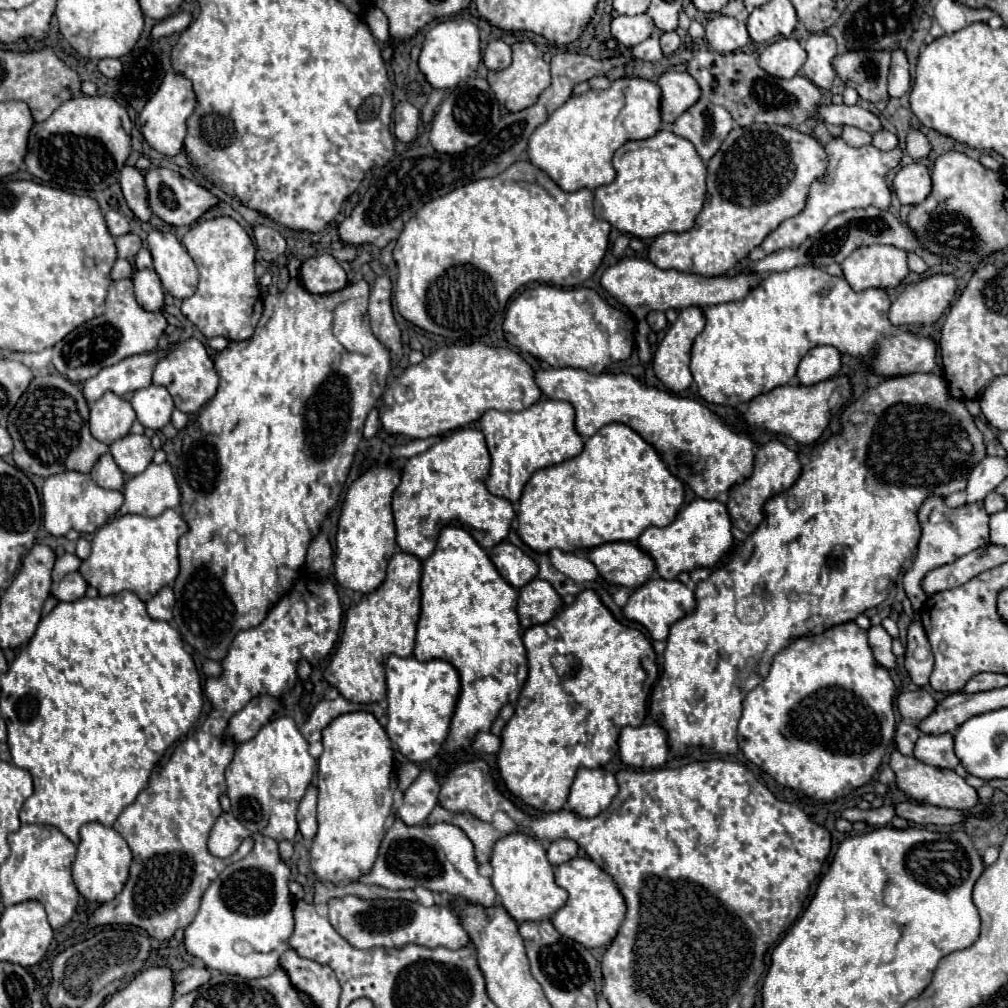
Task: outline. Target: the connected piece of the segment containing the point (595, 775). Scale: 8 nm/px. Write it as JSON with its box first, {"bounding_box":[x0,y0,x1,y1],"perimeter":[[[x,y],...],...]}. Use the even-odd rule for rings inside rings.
{"bounding_box":[569,767,617,817],"perimeter":[[[581,767],[569,793],[569,809],[581,817],[595,817],[605,811],[617,795],[617,781],[611,771]]]}

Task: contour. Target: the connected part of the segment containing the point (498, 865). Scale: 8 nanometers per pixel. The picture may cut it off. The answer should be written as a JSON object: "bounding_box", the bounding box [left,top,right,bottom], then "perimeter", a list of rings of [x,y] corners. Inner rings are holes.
{"bounding_box":[491,833,567,923],"perimeter":[[[509,833],[501,837],[493,847],[491,865],[493,865],[491,883],[499,897],[499,903],[517,923],[551,919],[551,915],[567,901],[567,891],[561,889],[553,879],[553,867],[547,861],[543,843],[533,835]]]}

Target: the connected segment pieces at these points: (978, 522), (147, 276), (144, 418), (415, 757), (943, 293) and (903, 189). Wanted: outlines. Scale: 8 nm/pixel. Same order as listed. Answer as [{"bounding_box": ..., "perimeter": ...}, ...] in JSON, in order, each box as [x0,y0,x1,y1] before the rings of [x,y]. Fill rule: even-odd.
[{"bounding_box":[903,495,989,611],"perimeter":[[[935,495],[931,499],[933,499],[933,511],[931,511],[929,523],[925,527],[929,531],[929,555],[919,555],[919,551],[917,551],[911,571],[907,571],[905,577],[903,577],[905,593],[911,599],[915,611],[921,611],[921,605],[927,599],[927,593],[923,591],[923,579],[929,571],[933,571],[937,567],[943,567],[947,563],[953,563],[959,557],[967,555],[967,553],[971,553],[979,547],[985,547],[989,543],[989,515],[985,513],[981,501],[958,508],[950,508],[947,507],[945,499],[939,497],[939,495]]]},{"bounding_box":[131,269,163,311],"perimeter":[[[139,269],[131,279],[139,305],[147,311],[159,311],[163,307],[163,287],[155,269]]]},{"bounding_box":[131,385,175,431],"perimeter":[[[149,385],[145,389],[135,391],[131,405],[137,413],[137,421],[143,427],[151,427],[155,431],[163,429],[171,421],[171,413],[175,409],[171,393],[157,385]]]},{"bounding_box":[385,655,459,763],"perimeter":[[[391,655],[387,659],[387,717],[389,717],[389,723],[385,727],[387,731],[387,737],[397,745],[397,749],[413,763],[421,763],[421,761],[429,761],[433,759],[441,745],[445,743],[445,737],[447,737],[447,731],[449,731],[449,723],[451,723],[451,715],[453,715],[453,709],[455,709],[455,703],[457,703],[457,695],[459,695],[459,675],[457,675],[457,669],[447,663],[447,661],[441,661],[441,659],[431,659],[431,661],[417,661],[415,657],[397,657],[397,655]]]},{"bounding_box":[889,275,955,327],"perimeter":[[[931,275],[923,281],[919,281],[913,287],[907,287],[899,299],[891,305],[889,311],[889,321],[895,327],[903,327],[903,325],[933,325],[943,313],[945,309],[951,305],[953,297],[955,297],[955,279],[949,275]]]},{"bounding_box":[893,163,931,205],"perimeter":[[[921,163],[905,165],[899,169],[893,187],[903,205],[919,205],[931,193],[931,173]]]}]

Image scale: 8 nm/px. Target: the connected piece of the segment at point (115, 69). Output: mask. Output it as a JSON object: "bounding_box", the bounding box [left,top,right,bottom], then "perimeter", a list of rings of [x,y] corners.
{"bounding_box":[97,59,123,77],"perimeter":[[[101,59],[97,67],[105,77],[117,77],[123,71],[123,65],[119,59]]]}

